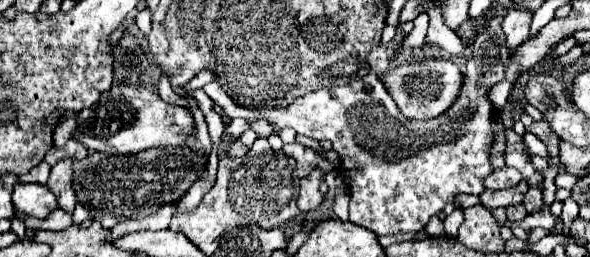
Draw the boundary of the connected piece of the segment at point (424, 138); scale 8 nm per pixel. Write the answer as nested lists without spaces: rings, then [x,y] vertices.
[[[495,16],[473,42],[473,58],[467,62],[459,98],[447,112],[425,122],[405,118],[373,72],[347,86],[309,92],[297,98],[289,108],[257,114],[233,104],[217,82],[207,84],[205,92],[231,118],[261,116],[275,122],[279,128],[291,126],[297,134],[315,140],[331,140],[333,150],[337,150],[343,160],[345,182],[351,188],[349,220],[353,224],[369,228],[377,236],[419,232],[431,216],[453,202],[455,194],[483,192],[483,180],[493,170],[489,164],[493,106],[485,100],[485,88],[501,80],[509,56],[511,52],[505,48],[505,40],[501,40],[501,18]]]

